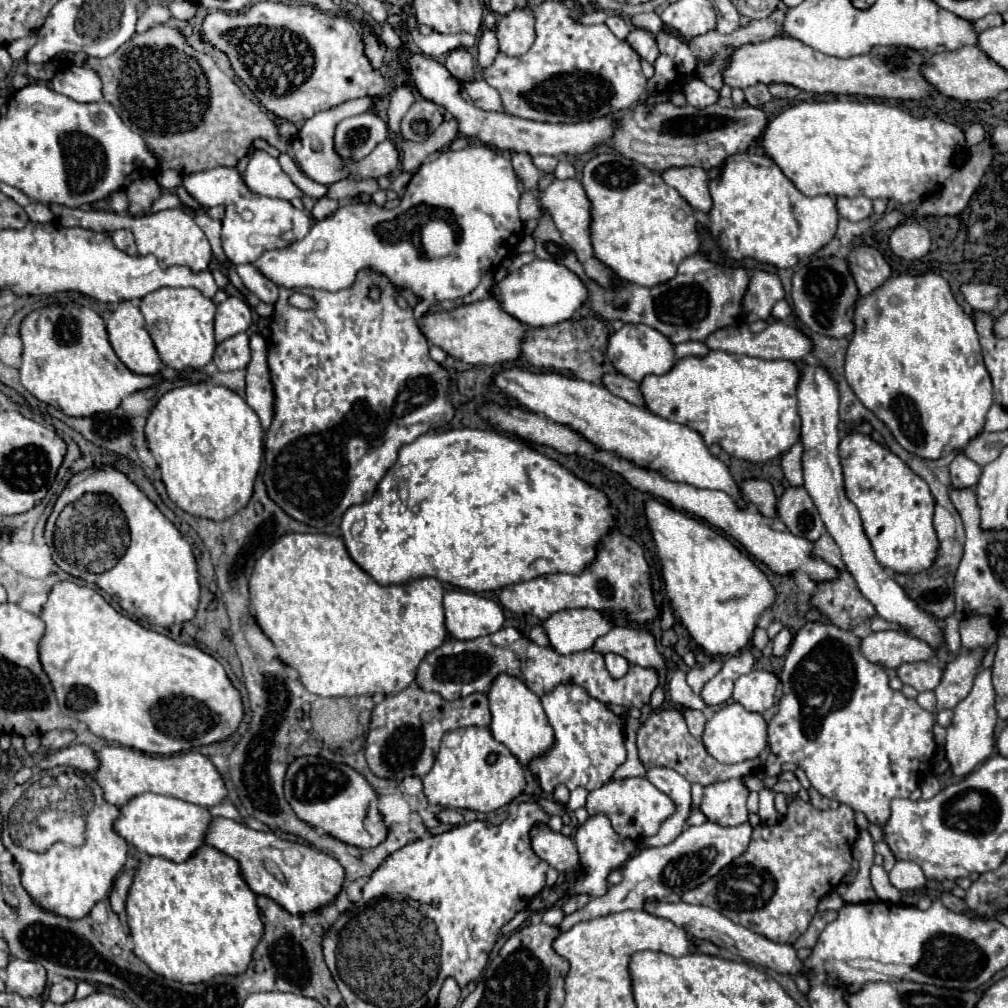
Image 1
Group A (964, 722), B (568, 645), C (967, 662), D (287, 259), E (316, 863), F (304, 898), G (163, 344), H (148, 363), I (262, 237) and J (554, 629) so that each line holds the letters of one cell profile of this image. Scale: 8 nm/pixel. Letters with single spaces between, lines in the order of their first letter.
A
B J
C
D
E F
G
H
I

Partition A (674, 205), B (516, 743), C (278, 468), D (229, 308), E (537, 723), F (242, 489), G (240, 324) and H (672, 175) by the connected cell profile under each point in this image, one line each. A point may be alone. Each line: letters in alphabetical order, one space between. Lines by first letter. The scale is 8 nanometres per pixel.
A
B E
C
D G
F
H

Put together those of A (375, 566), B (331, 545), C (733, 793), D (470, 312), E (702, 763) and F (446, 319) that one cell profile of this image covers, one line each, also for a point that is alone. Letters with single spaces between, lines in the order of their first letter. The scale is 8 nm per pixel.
A
B
C
D F
E

